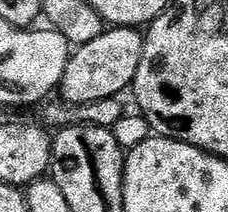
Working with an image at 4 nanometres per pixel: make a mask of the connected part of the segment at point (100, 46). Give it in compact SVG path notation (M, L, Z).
M131 26L105 29L104 34L98 36L98 40L90 40L90 44L82 44L71 51L66 72L62 72L58 87L59 97L63 101L81 106L123 95L123 90L125 93L131 87L138 72L143 47L144 34L139 29Z

